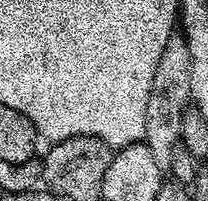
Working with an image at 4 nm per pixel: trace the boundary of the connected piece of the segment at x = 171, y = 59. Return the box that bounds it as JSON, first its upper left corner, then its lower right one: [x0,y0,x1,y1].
[144,32,191,160]

